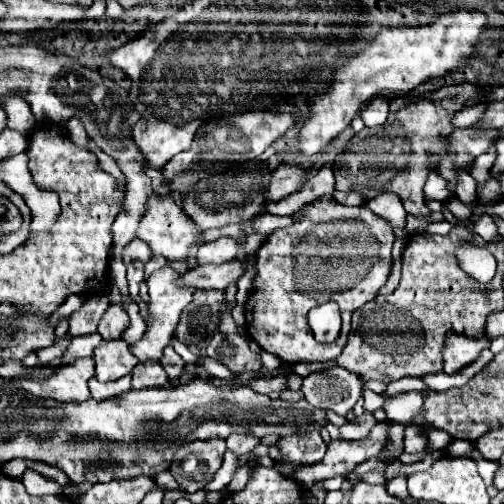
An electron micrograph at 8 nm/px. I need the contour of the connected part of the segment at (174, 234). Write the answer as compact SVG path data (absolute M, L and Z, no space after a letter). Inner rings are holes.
M151 194L147 200L147 210L143 214L143 224L139 226L135 238L143 240L145 244L149 244L149 248L153 252L163 254L167 260L187 260L191 268L197 266L195 254L197 254L197 236L201 234L201 230L197 228L197 224L193 220L189 220L181 208L173 202L171 196L159 196L159 194Z

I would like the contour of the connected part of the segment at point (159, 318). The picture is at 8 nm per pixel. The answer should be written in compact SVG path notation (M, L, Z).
M165 266L165 268L157 270L147 280L147 286L149 286L149 302L147 302L149 322L147 322L147 330L145 330L143 338L131 346L131 352L139 362L159 362L161 360L163 348L169 344L169 340L177 328L181 310L191 302L193 288L177 288L177 284L175 284L177 278L179 278L179 274L175 274L171 268Z

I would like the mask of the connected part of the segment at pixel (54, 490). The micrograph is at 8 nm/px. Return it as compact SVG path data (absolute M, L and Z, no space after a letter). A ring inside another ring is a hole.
M27 468L19 478L21 479L21 482L25 484L27 492L33 494L33 496L43 496L43 494L61 494L61 492L63 492L61 486L59 486L55 480L43 476L43 474L39 474L37 470L31 470L31 468Z

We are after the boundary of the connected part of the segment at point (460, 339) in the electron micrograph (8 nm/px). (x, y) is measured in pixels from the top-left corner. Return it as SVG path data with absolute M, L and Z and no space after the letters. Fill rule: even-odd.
M447 336L447 344L443 346L443 370L447 374L461 370L471 364L483 348L489 348L489 338L467 340L467 336Z

